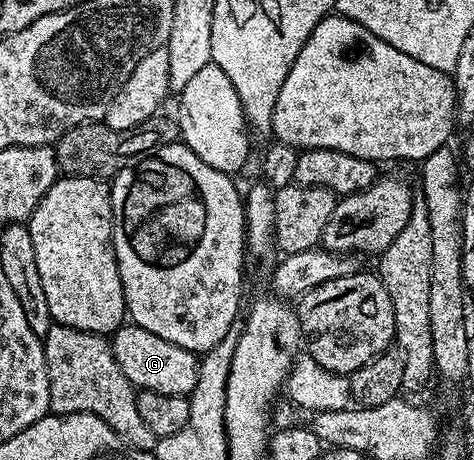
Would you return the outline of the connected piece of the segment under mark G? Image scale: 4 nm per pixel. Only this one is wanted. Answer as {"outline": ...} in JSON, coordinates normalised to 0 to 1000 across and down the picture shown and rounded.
{"outline":[[[276,702],[255,707],[234,726],[232,748],[249,798],[257,798],[257,815],[266,815],[289,848],[314,846],[369,863],[397,863],[409,850],[422,804],[416,770]]]}

